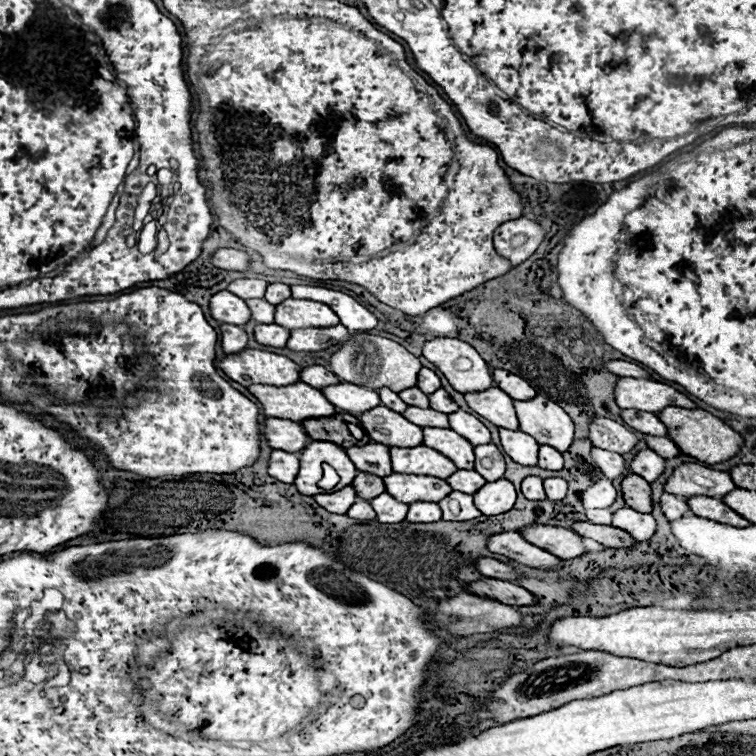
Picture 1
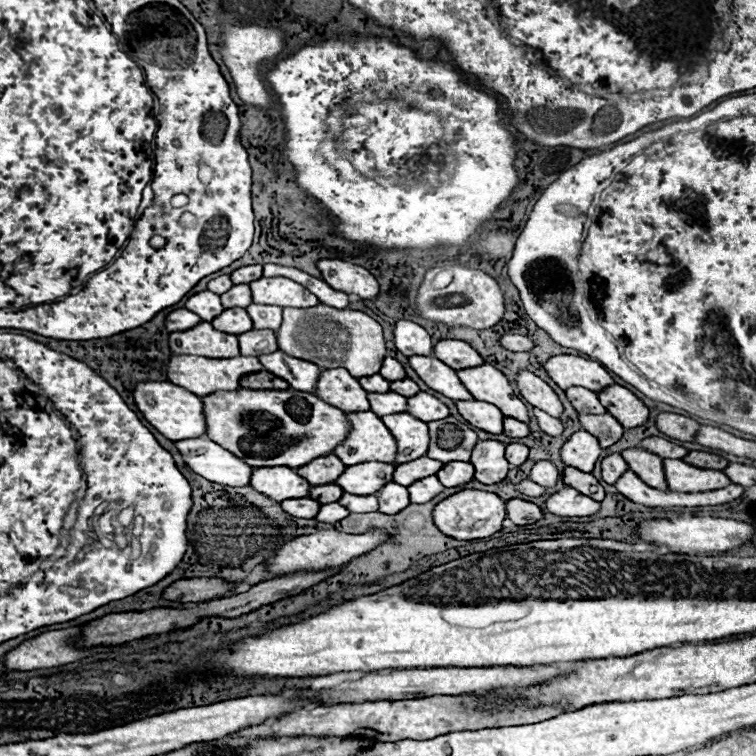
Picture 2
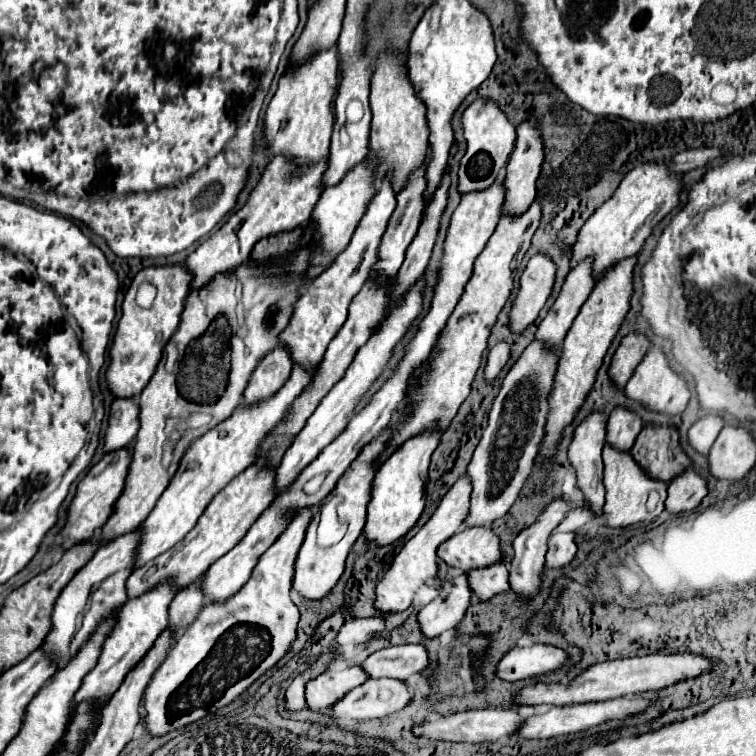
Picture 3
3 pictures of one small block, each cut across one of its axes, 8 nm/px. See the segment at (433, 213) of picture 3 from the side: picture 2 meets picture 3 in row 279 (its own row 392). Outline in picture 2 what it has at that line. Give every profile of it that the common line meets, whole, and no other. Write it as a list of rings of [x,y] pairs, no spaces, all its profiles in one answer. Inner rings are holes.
[[[406,378],[406,380],[398,380],[398,382],[392,382],[392,392],[398,392],[398,394],[402,394],[402,396],[414,396],[414,394],[418,394],[420,392],[420,388],[418,388],[418,384],[414,382],[414,380],[410,380],[410,378]]]

